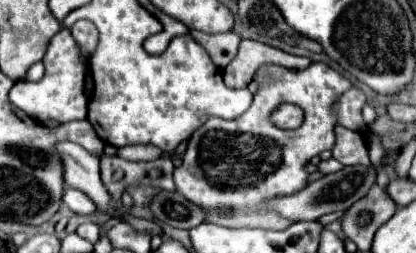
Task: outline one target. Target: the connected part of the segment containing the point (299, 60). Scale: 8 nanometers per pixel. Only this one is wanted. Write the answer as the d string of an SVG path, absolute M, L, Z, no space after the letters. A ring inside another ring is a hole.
M242 40L236 58L224 68L224 84L228 88L246 88L254 72L264 64L278 64L290 70L302 70L310 64L310 58L294 56L256 40Z

